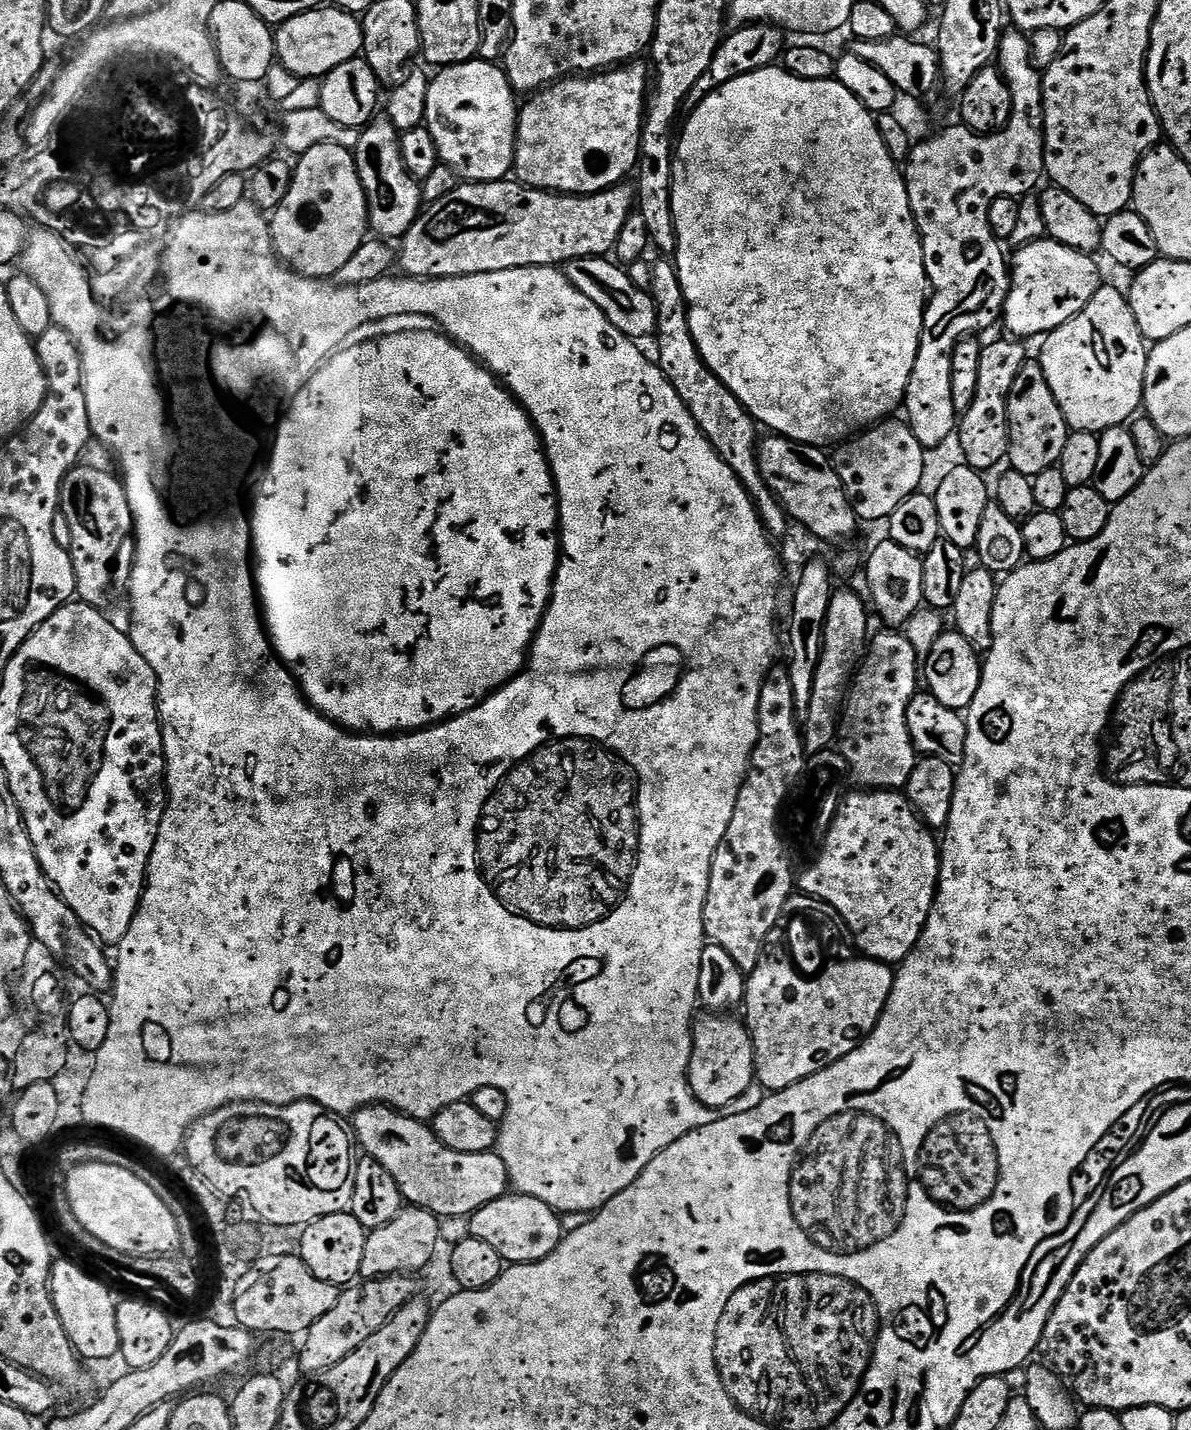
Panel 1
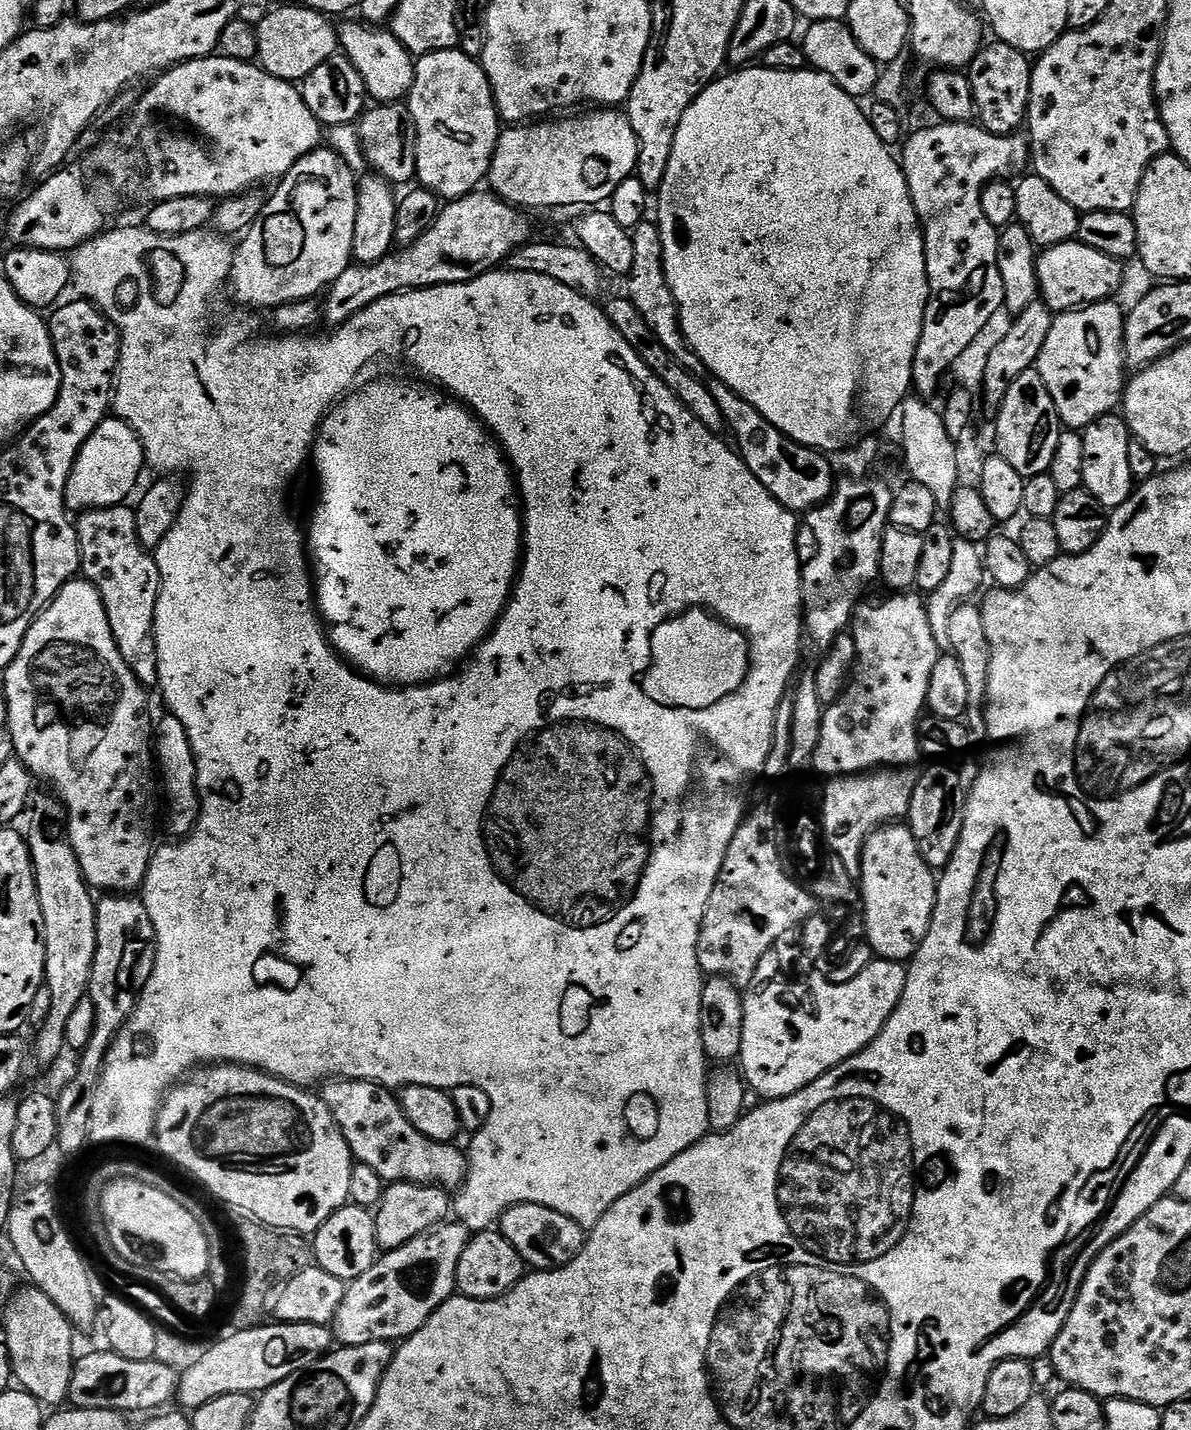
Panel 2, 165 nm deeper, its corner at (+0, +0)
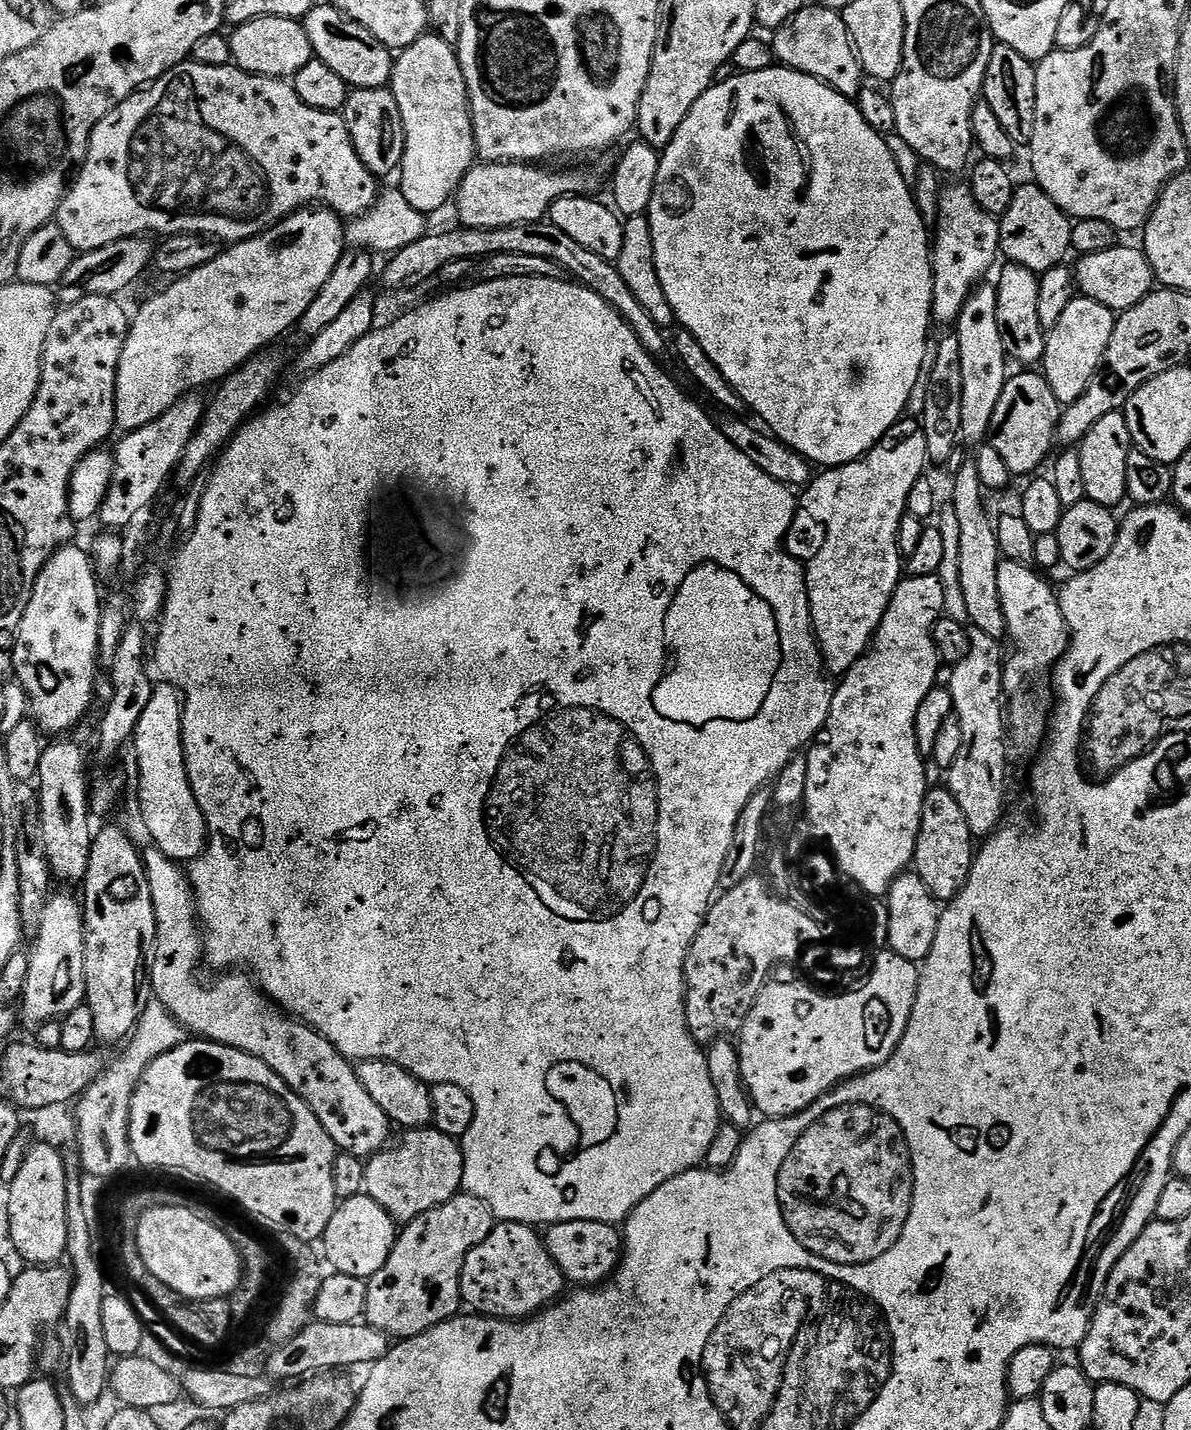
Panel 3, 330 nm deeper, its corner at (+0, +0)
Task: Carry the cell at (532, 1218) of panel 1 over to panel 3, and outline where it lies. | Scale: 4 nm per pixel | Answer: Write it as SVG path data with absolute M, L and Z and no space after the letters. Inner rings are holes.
M562 1222L543 1233L550 1258L560 1267L565 1281L576 1286L600 1286L620 1267L622 1236L611 1224L602 1222Z

